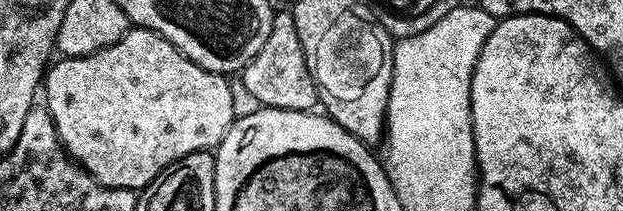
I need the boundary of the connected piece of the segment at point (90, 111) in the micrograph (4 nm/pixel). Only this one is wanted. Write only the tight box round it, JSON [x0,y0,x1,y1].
[43,27,235,191]

